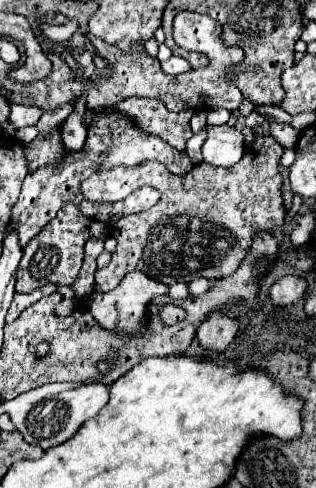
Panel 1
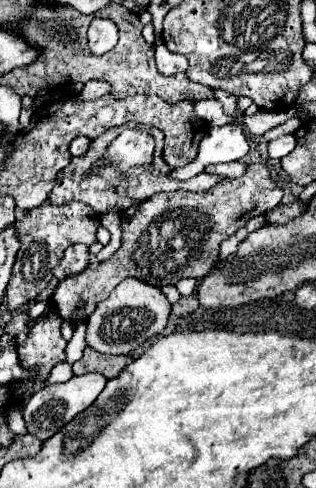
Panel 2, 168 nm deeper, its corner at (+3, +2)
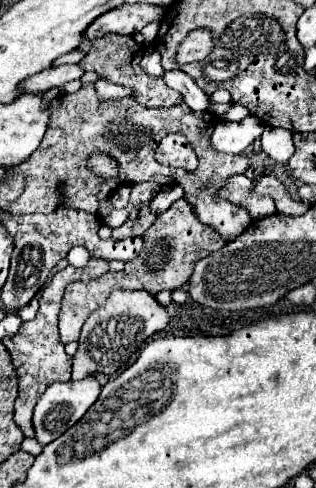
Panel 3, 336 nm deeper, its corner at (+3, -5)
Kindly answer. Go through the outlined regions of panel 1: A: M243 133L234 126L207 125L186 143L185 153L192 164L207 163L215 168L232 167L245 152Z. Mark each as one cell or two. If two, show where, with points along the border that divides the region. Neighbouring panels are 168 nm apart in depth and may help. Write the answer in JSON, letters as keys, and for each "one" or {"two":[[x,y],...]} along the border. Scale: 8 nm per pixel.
{"A":{"two":[[205,128],[205,135],[200,148],[203,161]]}}

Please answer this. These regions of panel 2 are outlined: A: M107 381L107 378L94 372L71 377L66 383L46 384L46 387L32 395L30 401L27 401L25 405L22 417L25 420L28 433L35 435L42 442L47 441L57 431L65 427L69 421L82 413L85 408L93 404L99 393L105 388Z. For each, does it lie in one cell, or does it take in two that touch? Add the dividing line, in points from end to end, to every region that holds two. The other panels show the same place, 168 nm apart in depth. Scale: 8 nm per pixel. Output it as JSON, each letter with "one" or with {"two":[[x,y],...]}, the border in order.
{"A":"one"}

